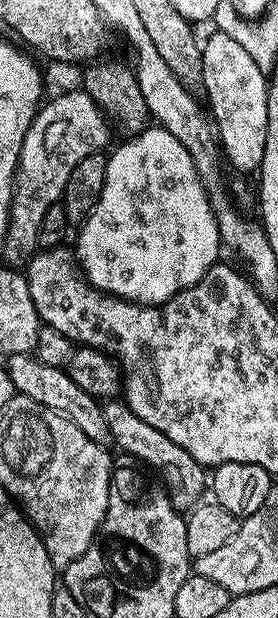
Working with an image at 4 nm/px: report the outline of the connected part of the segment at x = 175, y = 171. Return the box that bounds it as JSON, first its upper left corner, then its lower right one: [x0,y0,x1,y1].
[76,126,219,306]

